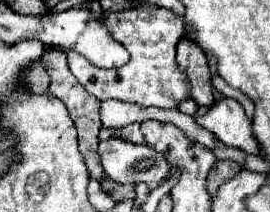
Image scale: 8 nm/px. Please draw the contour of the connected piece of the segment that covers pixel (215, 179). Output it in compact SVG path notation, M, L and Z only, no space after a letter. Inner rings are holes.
M216 161L216 165L212 167L212 171L208 173L208 179L206 179L206 187L208 187L208 193L210 195L214 195L216 193L216 189L224 183L224 181L228 181L228 179L232 179L238 171L240 171L242 167L236 163L236 161Z

